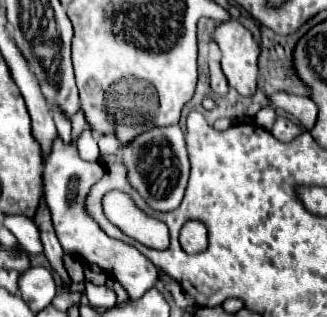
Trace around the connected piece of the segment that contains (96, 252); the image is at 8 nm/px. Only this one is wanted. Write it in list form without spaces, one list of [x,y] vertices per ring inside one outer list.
[[[56,136],[50,146],[50,152],[46,156],[46,164],[44,164],[46,202],[50,206],[56,236],[58,236],[60,244],[64,246],[64,252],[70,256],[76,256],[80,260],[94,262],[104,272],[114,274],[116,282],[120,282],[120,286],[126,290],[128,298],[136,300],[136,298],[140,298],[140,294],[144,294],[144,290],[150,290],[158,282],[156,266],[130,244],[110,238],[84,208],[88,190],[104,176],[104,172],[106,172],[104,164],[82,160],[72,142],[66,144],[66,142],[62,142],[60,136]]]

